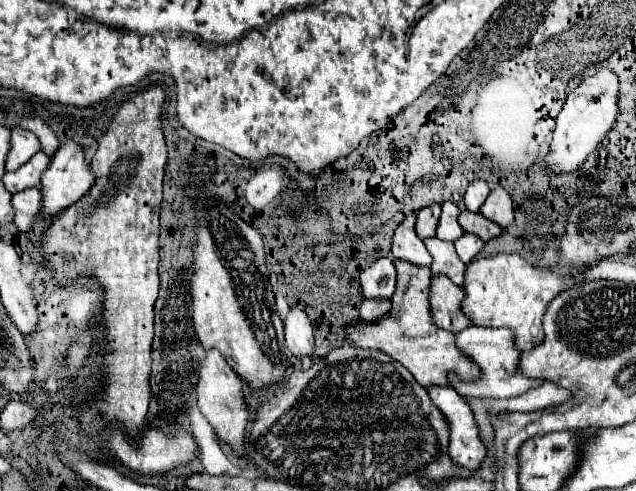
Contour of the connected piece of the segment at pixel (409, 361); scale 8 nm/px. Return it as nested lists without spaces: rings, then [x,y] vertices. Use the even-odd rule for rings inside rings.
[[[395,260],[393,262],[397,268],[397,288],[391,298],[393,308],[379,318],[377,322],[357,322],[345,328],[345,340],[355,346],[355,348],[371,348],[371,350],[381,350],[401,362],[413,378],[421,386],[447,386],[447,374],[451,370],[457,372],[461,380],[477,380],[481,370],[467,358],[463,356],[457,346],[455,346],[455,334],[441,330],[433,324],[431,312],[429,312],[429,282],[431,282],[431,270],[427,266],[415,266],[411,262]]]

